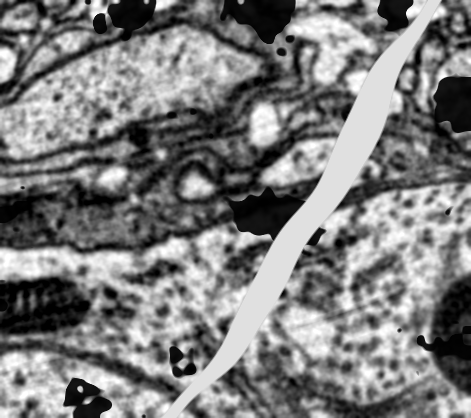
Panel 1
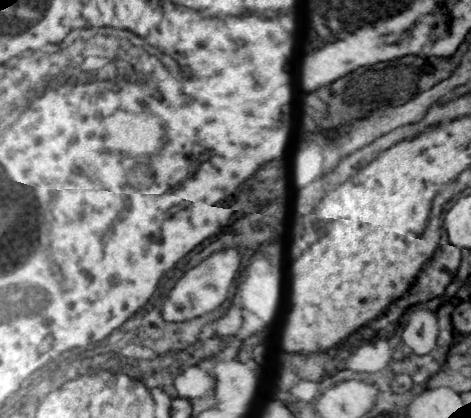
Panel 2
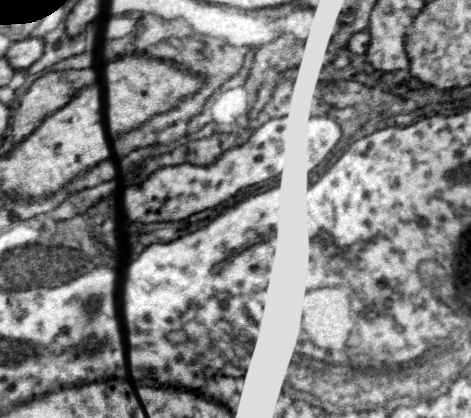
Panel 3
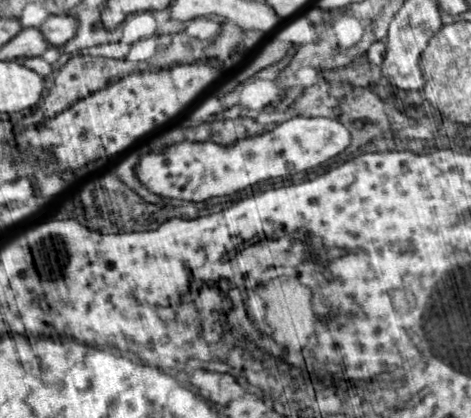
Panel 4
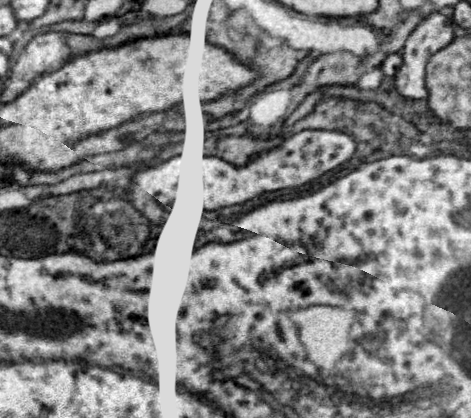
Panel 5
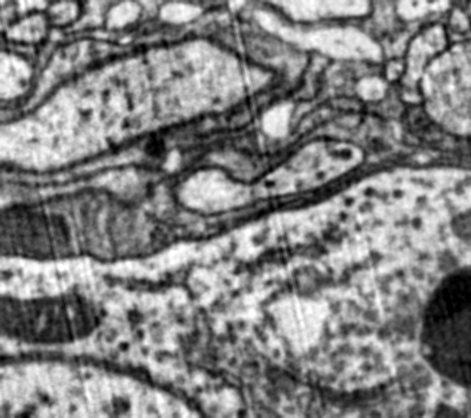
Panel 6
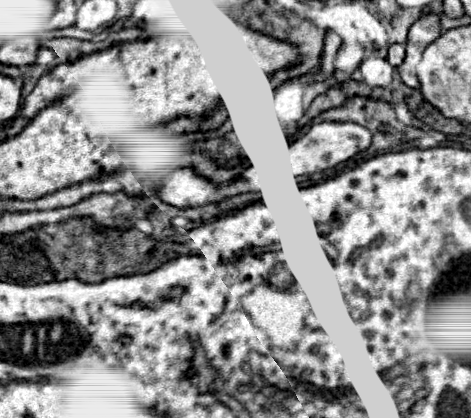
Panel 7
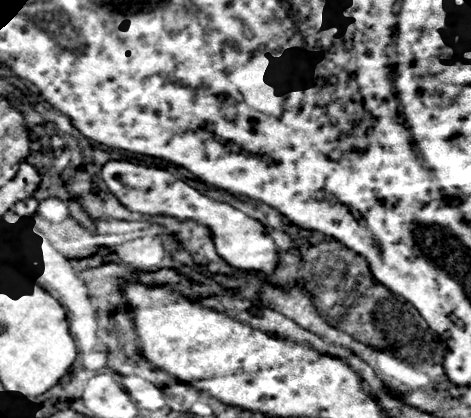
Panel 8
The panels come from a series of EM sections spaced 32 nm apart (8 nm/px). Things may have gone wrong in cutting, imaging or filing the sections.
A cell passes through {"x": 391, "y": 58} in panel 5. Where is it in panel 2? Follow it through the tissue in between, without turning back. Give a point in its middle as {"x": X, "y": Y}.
{"x": 180, "y": 411}

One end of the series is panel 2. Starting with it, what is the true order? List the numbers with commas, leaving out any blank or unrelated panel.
2, 1, 7, 6, 8, 5, 3, 4

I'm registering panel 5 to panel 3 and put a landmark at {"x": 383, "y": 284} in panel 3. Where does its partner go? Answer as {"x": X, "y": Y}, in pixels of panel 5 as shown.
{"x": 385, "y": 315}

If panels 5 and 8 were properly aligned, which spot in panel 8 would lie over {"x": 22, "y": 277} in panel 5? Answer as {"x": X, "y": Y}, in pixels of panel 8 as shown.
{"x": 428, "y": 297}

